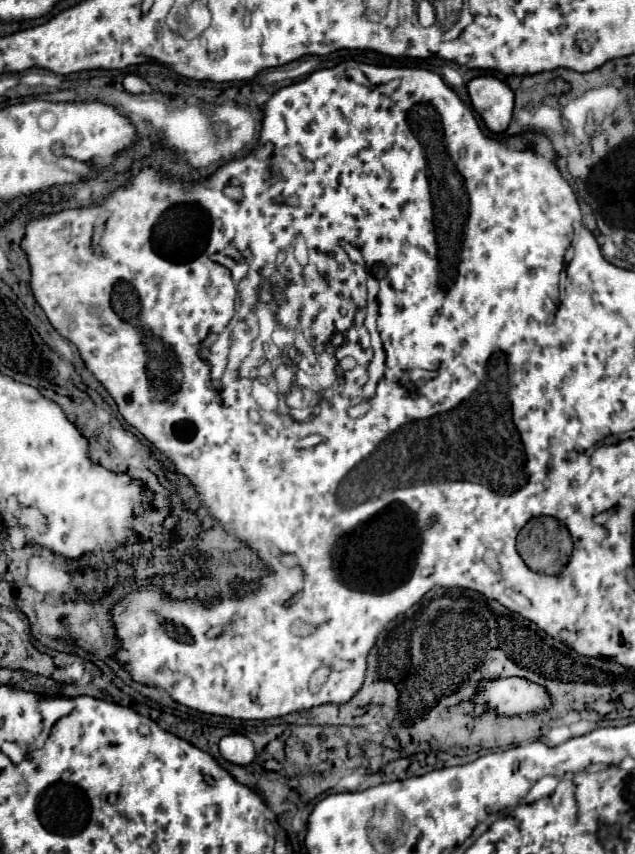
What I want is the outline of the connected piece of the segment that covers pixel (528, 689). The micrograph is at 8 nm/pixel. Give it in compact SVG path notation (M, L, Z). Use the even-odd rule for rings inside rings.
M521 677L481 681L481 691L475 697L475 715L481 715L485 707L491 707L501 715L521 715L537 711L547 703L549 695L545 695L545 689Z

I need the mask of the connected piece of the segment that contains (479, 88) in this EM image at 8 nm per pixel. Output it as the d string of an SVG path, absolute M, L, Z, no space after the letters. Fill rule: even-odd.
M475 77L469 81L467 89L473 107L481 115L487 129L493 133L507 131L515 105L513 91L495 77Z

